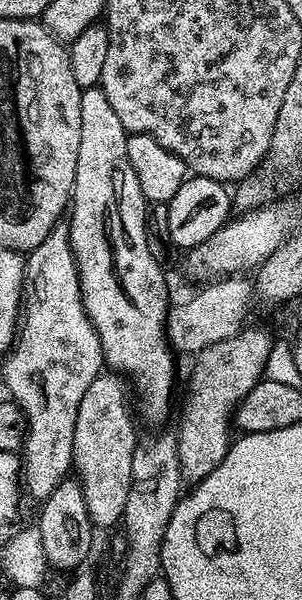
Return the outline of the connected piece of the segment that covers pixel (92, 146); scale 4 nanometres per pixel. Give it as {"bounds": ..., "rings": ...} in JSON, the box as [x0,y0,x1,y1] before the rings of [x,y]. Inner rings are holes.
{"bounds":[68,85,176,426],"rings":[[[101,85],[83,89],[80,152],[76,156],[68,229],[84,312],[98,334],[103,363],[113,373],[125,376],[133,393],[138,393],[136,410],[141,421],[143,418],[158,426],[169,416],[170,397],[174,394],[176,354],[166,337],[166,315],[170,313],[172,297],[166,287],[166,274],[150,251],[150,238],[146,235],[148,203],[140,192],[140,180],[136,180],[132,164],[128,164],[127,137]]]}

